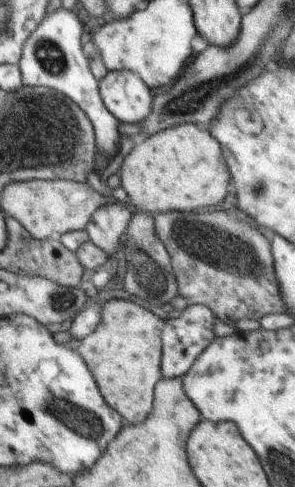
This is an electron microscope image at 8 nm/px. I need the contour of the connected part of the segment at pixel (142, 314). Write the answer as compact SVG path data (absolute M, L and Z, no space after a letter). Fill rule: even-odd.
M112 298L100 307L99 325L75 345L75 351L85 360L103 399L132 427L143 423L153 409L154 389L162 378L162 333L165 326L163 319L129 298Z

